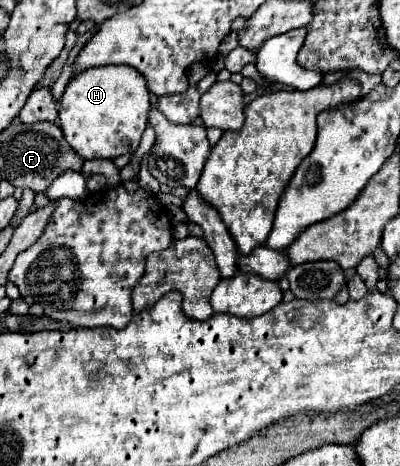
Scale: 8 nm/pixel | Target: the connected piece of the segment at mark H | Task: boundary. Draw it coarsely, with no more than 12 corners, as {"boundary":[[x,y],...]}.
{"boundary":[[130,66],[78,72],[58,126],[84,160],[136,152],[150,92]]}

